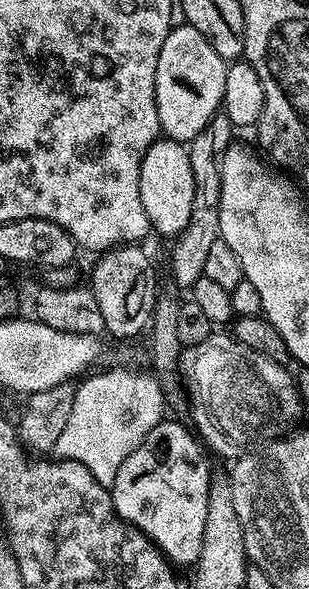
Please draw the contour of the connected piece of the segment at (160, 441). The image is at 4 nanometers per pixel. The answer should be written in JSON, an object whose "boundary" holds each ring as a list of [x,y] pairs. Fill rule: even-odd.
{"boundary":[[[161,421],[122,461],[122,469],[118,469],[118,477],[110,485],[112,504],[124,522],[137,527],[143,535],[148,536],[163,551],[169,563],[194,565],[198,561],[198,553],[202,553],[202,533],[206,530],[206,509],[208,508],[208,487],[213,476],[208,475],[208,459],[201,440],[187,426],[180,423]]]}

